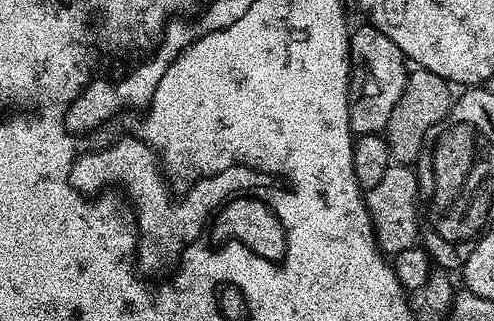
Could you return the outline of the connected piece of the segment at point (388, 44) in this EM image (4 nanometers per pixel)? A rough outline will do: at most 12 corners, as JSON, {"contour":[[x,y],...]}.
{"contour":[[371,24],[351,31],[356,136],[387,131],[410,63]]}

